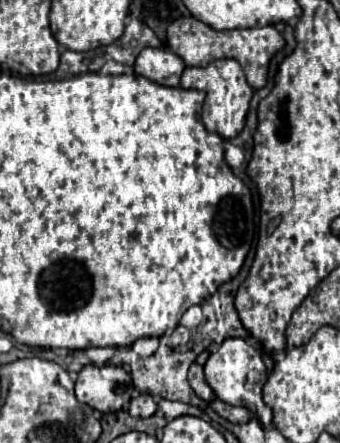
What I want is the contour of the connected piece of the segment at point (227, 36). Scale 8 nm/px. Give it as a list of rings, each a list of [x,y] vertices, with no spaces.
[[[180,17],[174,19],[168,25],[166,31],[166,39],[168,39],[168,47],[186,63],[186,65],[194,65],[194,67],[206,67],[208,63],[216,61],[216,59],[236,59],[244,73],[246,79],[250,83],[250,87],[260,89],[266,85],[266,71],[268,71],[268,63],[272,59],[272,55],[284,47],[284,39],[282,35],[272,27],[250,27],[250,29],[226,29],[226,31],[216,31],[210,25],[194,19],[194,17]]]

